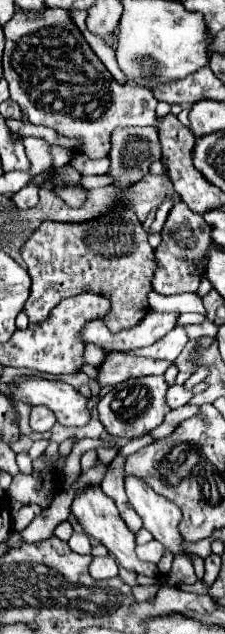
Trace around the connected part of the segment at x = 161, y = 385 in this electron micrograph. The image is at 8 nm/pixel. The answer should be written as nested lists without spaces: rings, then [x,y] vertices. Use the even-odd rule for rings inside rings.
[[[142,376],[142,378],[130,378],[126,382],[120,382],[110,390],[102,400],[98,402],[98,414],[104,424],[104,428],[112,436],[126,436],[126,438],[138,438],[146,434],[148,430],[162,424],[164,414],[170,410],[164,400],[166,394],[166,380],[164,376]]]

